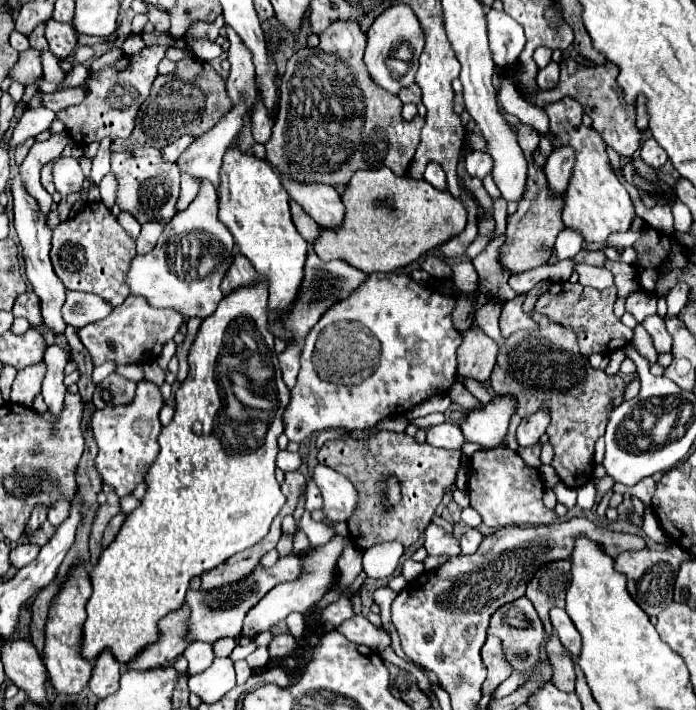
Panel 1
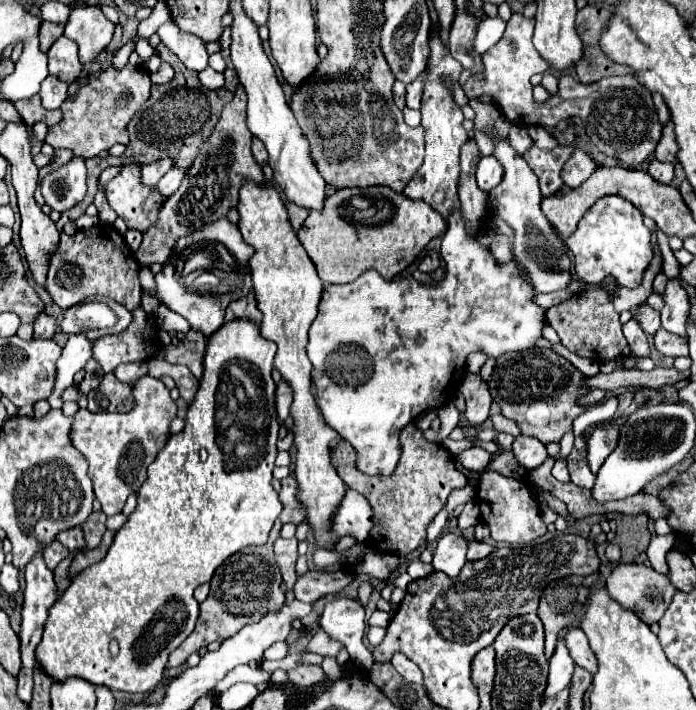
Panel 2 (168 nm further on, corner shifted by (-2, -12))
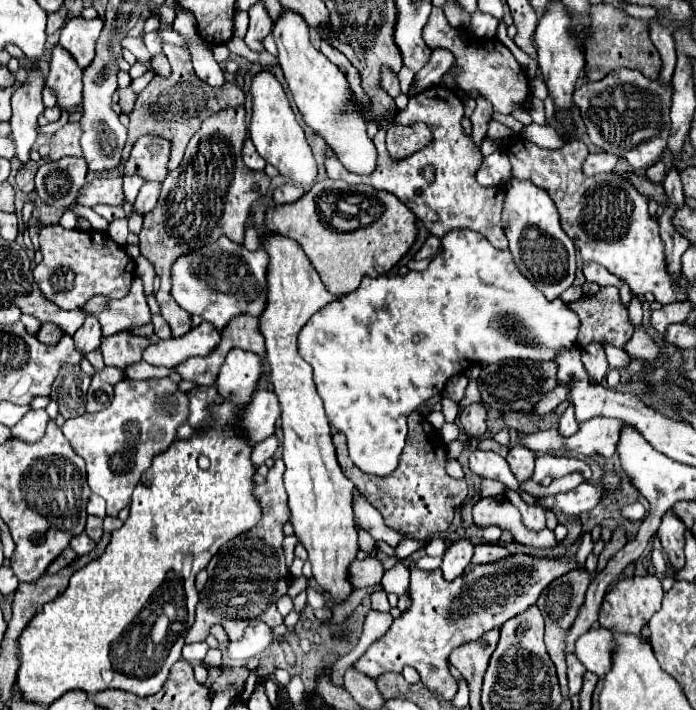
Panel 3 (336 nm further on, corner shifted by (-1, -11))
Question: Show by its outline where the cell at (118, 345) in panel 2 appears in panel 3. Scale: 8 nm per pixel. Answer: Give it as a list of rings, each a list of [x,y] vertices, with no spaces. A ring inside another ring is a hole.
[[[120,331],[110,337],[102,337],[100,351],[104,355],[104,363],[126,369],[132,363],[142,361],[142,351],[150,345],[148,339],[134,335],[132,331]]]

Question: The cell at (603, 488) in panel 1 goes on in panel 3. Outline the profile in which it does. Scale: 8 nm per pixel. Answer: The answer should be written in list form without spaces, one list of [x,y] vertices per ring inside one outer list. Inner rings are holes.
[[[584,532],[578,545],[576,560],[579,568],[584,568],[587,557],[592,553],[594,542],[590,532]]]

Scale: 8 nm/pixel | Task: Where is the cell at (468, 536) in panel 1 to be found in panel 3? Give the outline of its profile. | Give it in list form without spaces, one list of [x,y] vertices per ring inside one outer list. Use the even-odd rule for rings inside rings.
[[[478,543],[476,549],[474,549],[474,557],[472,557],[472,563],[492,563],[492,561],[498,561],[502,557],[508,555],[508,549],[500,547],[500,545],[490,545],[490,543]]]

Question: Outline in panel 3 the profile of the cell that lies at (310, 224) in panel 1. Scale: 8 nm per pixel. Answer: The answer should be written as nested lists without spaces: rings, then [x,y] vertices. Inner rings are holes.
[[[286,183],[286,185],[282,185],[282,187],[278,187],[274,191],[274,201],[280,203],[280,205],[286,205],[286,203],[294,203],[294,201],[302,199],[302,195],[304,195],[304,189],[302,187],[296,187],[296,185]]]

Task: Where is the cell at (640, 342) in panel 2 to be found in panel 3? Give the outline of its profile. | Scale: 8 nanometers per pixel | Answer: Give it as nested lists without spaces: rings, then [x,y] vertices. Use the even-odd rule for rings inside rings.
[[[632,295],[632,303],[628,307],[628,315],[630,315],[630,323],[634,329],[638,329],[642,325],[642,305],[638,301],[636,295]]]

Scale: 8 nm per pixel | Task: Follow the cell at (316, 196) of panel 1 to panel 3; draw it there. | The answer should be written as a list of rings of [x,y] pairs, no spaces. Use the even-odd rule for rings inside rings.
[[[262,69],[252,77],[250,85],[252,93],[252,119],[250,119],[250,139],[258,153],[266,159],[266,163],[274,165],[278,173],[288,181],[288,183],[316,183],[316,161],[312,155],[312,149],[306,141],[304,129],[294,117],[294,111],[288,103],[288,97],[278,83],[278,79]]]

